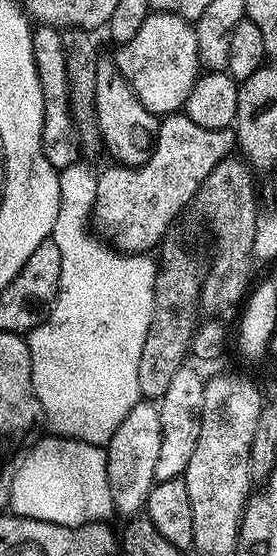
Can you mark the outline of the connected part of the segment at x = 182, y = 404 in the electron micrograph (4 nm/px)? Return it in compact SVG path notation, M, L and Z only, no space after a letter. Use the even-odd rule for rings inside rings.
M185 363L173 376L162 398L157 402L162 427L160 456L156 459L155 482L167 481L173 477L182 477L188 467L188 459L192 459L192 451L196 451L196 439L200 439L200 419L204 411L204 387L207 378L201 377L195 366Z

